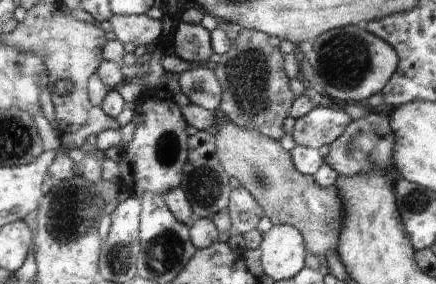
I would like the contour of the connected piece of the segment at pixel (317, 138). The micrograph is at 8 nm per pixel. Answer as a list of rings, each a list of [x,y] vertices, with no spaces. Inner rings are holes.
[[[314,107],[296,120],[293,137],[300,146],[318,149],[344,134],[351,117],[344,109]]]

